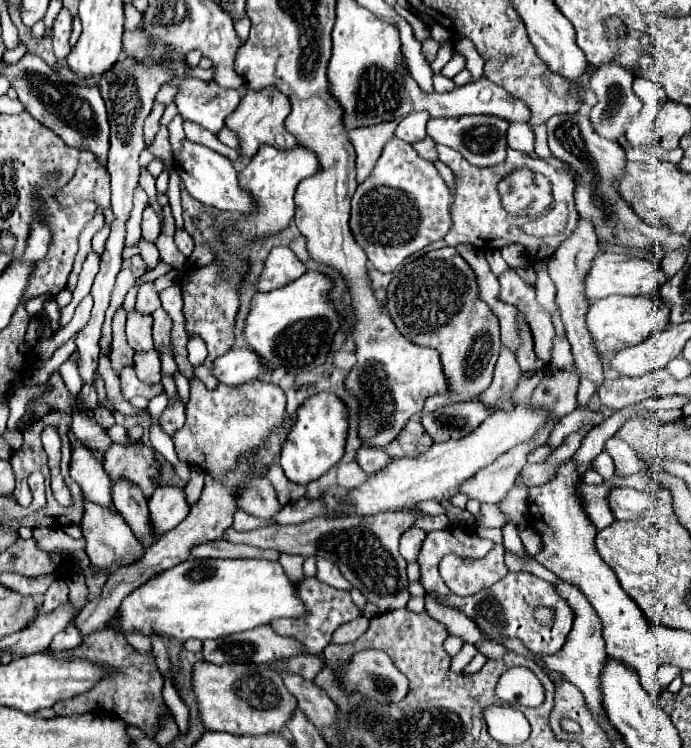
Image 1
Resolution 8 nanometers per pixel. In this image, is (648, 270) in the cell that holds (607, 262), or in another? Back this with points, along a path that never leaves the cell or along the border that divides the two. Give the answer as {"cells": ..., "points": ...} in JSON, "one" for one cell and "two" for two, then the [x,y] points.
{"cells":"one","points":[[627,267]]}

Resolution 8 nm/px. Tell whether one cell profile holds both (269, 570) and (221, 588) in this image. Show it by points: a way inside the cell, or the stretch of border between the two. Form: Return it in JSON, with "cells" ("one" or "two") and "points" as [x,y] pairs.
{"cells":"one","points":[[245,583]]}

